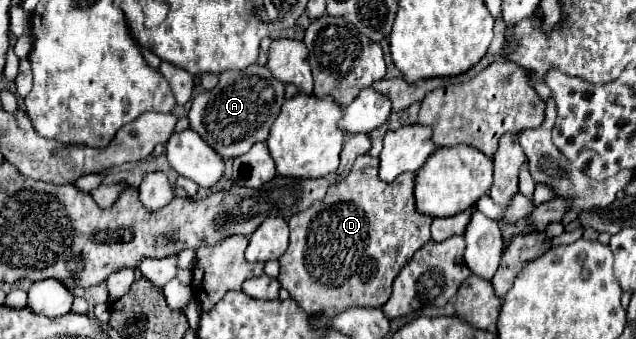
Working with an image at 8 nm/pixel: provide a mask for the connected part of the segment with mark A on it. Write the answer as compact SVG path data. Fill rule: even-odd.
M250 65L242 71L224 71L218 85L200 93L188 113L190 129L196 131L224 161L244 155L256 141L266 141L272 123L284 103L284 83L274 79L268 67Z

